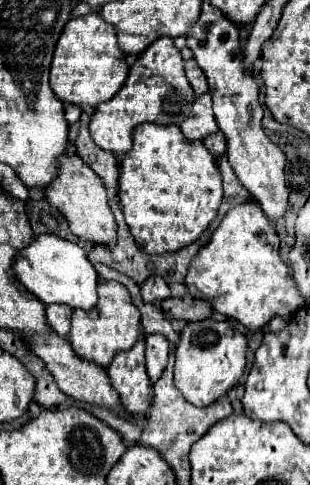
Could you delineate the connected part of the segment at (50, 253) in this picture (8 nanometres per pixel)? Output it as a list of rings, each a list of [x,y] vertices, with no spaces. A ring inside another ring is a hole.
[[[35,235],[33,241],[23,247],[13,263],[13,271],[17,281],[35,297],[39,297],[45,305],[49,303],[65,303],[73,309],[93,309],[97,303],[97,271],[87,259],[85,249],[77,243],[65,241],[57,235]]]

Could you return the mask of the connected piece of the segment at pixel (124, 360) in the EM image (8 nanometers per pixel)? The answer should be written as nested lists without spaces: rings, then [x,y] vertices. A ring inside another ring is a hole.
[[[139,337],[131,351],[119,351],[107,367],[111,385],[121,397],[125,411],[145,415],[153,397],[147,367],[145,367],[145,339]]]

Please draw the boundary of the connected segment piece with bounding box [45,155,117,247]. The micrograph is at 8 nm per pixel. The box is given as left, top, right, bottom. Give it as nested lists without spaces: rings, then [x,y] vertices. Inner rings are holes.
[[[79,155],[61,157],[61,173],[57,175],[57,181],[53,181],[49,189],[45,189],[45,195],[47,201],[65,215],[69,229],[81,241],[89,241],[91,245],[103,245],[103,247],[117,243],[117,223],[109,207],[103,181],[95,175],[95,171],[89,165],[81,161]]]

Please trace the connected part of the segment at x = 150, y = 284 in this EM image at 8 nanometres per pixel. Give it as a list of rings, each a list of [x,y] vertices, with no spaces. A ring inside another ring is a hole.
[[[151,277],[151,281],[141,283],[141,295],[145,303],[161,303],[171,297],[171,291],[161,277]]]

